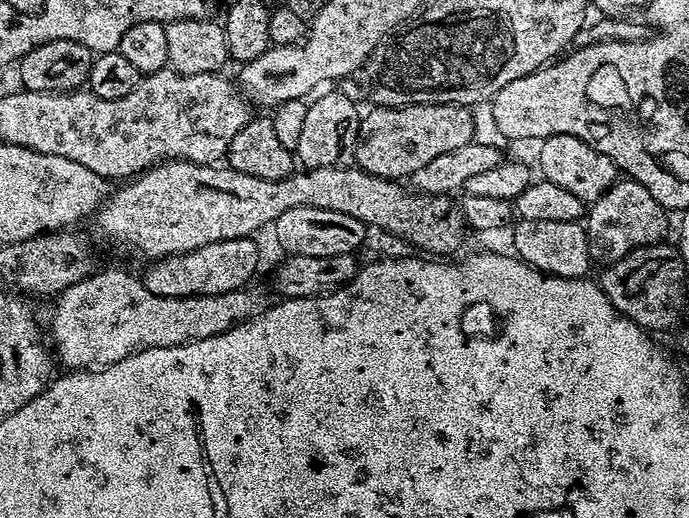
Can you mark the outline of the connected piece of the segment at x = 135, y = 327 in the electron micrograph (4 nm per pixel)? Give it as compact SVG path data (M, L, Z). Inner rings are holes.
M108 268L105 272L96 270L92 275L86 277L84 281L78 282L76 285L70 285L63 292L55 297L56 305L52 308L52 340L50 336L50 344L54 349L54 356L57 361L60 360L68 370L95 370L98 368L106 368L108 365L118 362L122 358L126 358L131 352L138 352L142 348L161 348L162 346L178 346L179 344L188 344L192 340L201 340L208 338L214 334L222 334L226 330L230 330L236 324L248 320L252 316L258 315L269 307L270 299L260 288L252 288L253 286L245 286L238 290L230 290L226 294L214 294L213 296L159 296L158 294L150 294L150 290L146 290L143 279L139 275L131 276L128 272L123 272L120 268Z

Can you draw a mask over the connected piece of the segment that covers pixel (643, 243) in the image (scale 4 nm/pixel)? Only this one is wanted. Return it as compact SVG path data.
M617 179L610 190L597 200L591 201L586 212L588 249L593 261L607 266L630 254L636 248L650 247L665 239L668 232L669 213L637 180Z

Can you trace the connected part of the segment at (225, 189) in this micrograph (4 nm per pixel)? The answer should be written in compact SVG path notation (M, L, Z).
M166 160L153 164L151 168L139 173L120 188L111 193L95 213L94 221L100 232L116 248L133 252L136 256L145 256L145 261L161 260L164 256L181 256L183 252L198 250L207 244L233 240L243 236L251 237L259 228L266 229L276 221L280 214L295 207L317 207L319 210L338 211L360 219L363 224L381 228L384 232L393 232L400 240L421 248L421 253L452 252L460 244L466 233L464 217L459 207L452 204L447 195L430 196L425 192L409 190L403 183L393 182L375 176L355 166L340 168L331 164L325 168L304 168L293 171L280 180L251 177L238 173L229 166L209 166L194 164L190 160Z

